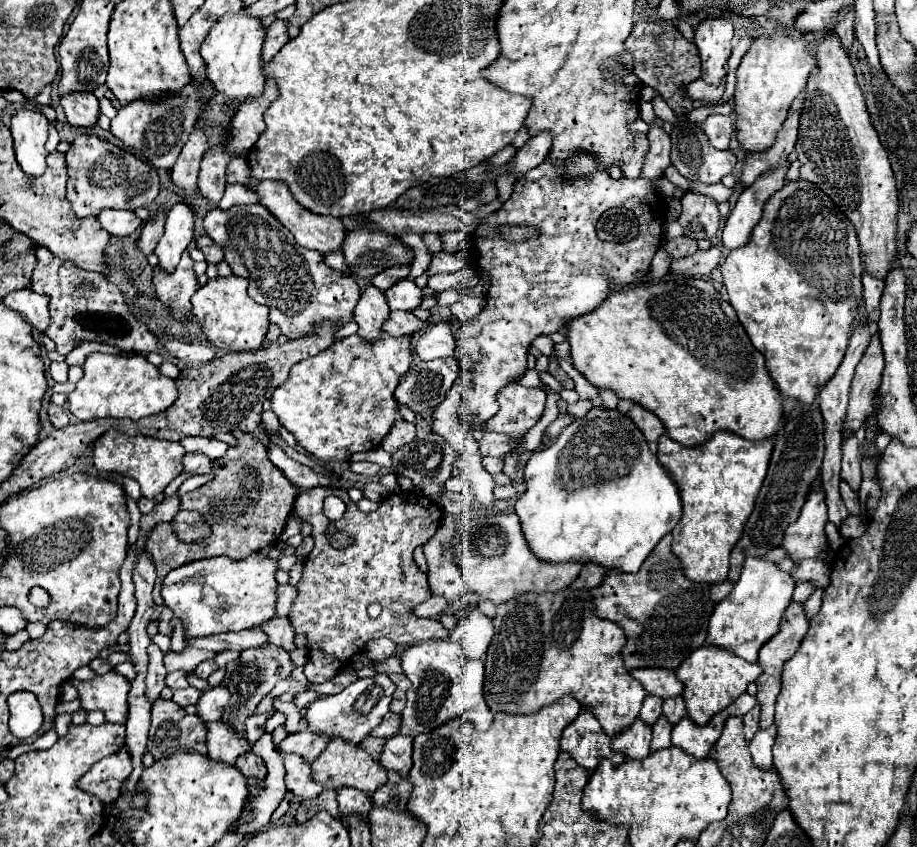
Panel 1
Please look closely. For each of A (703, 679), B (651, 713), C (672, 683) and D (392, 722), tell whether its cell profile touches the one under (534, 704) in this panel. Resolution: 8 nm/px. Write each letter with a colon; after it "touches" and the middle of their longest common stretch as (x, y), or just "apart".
A: apart
B: touches (641, 705)
C: touches (638, 681)
D: apart

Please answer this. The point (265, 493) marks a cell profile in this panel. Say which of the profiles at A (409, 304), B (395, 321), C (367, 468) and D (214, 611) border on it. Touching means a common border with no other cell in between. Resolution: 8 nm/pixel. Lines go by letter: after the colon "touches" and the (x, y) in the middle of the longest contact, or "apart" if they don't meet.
A: apart
B: apart
C: apart
D: touches (196, 560)

